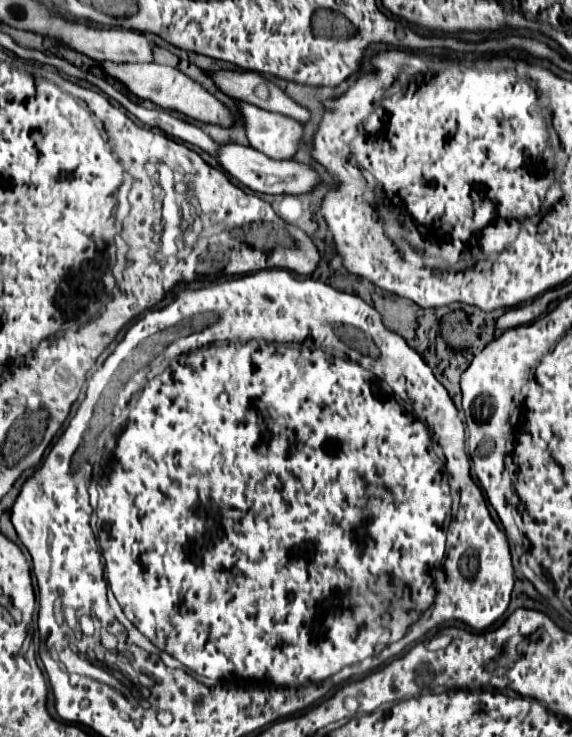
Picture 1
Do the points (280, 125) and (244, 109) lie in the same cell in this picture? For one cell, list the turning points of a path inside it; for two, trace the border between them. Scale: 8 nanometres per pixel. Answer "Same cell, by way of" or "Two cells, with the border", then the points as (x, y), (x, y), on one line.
Same cell, by way of (264, 117)

